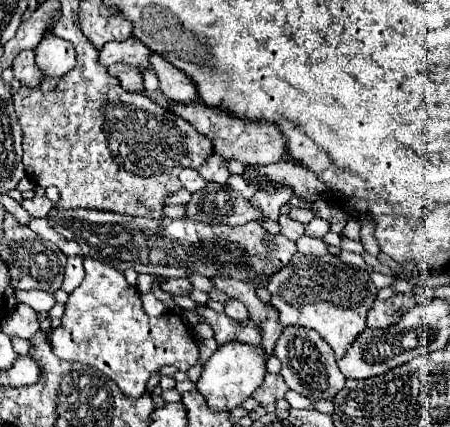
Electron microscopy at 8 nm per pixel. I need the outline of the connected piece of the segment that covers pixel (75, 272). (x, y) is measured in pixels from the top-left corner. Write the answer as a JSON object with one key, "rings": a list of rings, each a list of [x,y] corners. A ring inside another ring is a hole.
{"rings":[[[71,257],[67,259],[67,267],[65,267],[65,279],[63,279],[63,291],[71,293],[81,281],[83,281],[83,257]]]}

